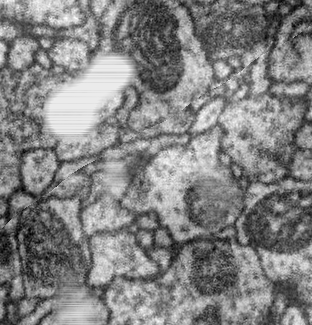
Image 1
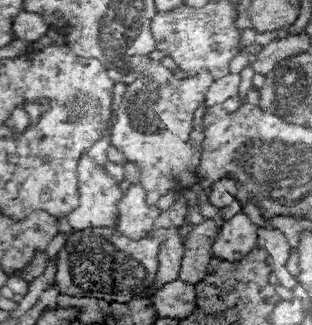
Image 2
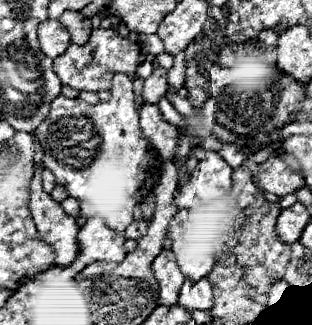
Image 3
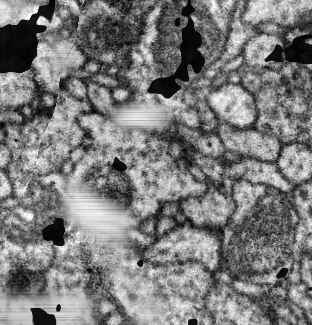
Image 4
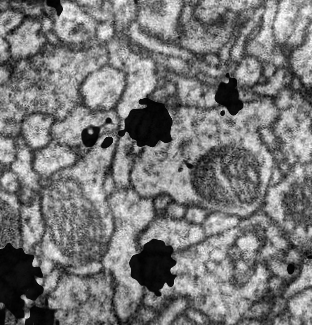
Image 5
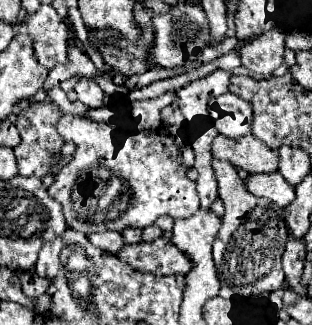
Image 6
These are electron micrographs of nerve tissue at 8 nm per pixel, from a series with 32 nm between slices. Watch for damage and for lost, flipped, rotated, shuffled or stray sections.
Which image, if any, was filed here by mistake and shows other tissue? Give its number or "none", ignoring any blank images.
none

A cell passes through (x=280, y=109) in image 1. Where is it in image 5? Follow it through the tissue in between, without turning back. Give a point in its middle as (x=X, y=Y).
(x=295, y=117)

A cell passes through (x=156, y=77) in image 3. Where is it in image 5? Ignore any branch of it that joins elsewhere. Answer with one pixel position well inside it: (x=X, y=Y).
(x=247, y=72)

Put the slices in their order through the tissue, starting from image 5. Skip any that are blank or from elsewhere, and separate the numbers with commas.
5, 6, 3, 4, 2, 1

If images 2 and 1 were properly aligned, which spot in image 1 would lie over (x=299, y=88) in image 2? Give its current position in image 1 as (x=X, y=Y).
(x=227, y=21)

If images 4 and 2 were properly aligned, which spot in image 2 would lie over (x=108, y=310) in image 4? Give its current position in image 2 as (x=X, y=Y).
(x=30, y=112)

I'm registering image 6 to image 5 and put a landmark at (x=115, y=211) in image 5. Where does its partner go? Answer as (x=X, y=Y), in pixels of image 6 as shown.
(x=211, y=237)

